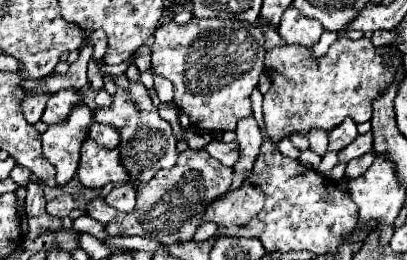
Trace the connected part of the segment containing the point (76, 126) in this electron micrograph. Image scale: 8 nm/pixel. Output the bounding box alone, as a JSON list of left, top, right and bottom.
[42,102,92,186]

